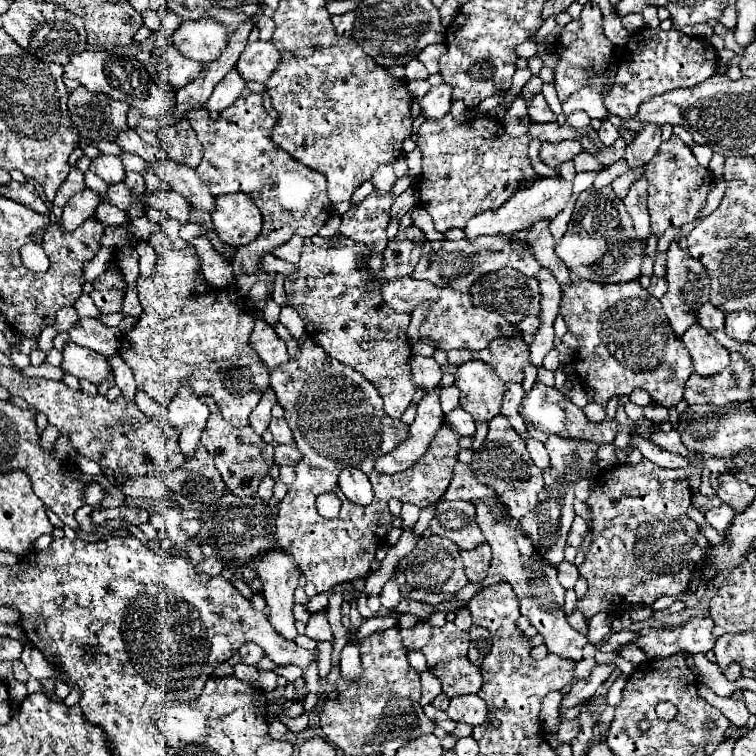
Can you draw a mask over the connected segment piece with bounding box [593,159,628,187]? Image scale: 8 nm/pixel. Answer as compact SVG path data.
M621 159L613 165L607 167L607 169L601 171L593 183L593 187L605 187L609 185L611 181L620 177L628 171L628 165L624 159Z

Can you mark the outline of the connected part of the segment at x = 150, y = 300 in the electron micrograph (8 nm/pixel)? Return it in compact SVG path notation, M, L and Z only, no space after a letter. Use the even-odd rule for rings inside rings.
M189 245L181 251L165 251L163 255L159 255L157 273L153 279L137 279L137 291L143 313L133 331L121 337L119 355L131 367L137 387L147 391L149 397L157 399L163 407L169 407L171 399L175 397L175 391L183 387L183 383L191 383L197 395L211 395L215 399L223 417L231 425L245 427L249 423L249 413L255 409L263 391L269 387L269 369L249 347L249 335L255 319L243 309L241 303L231 303L229 289L209 289L199 295L191 293L191 287L199 283L197 267L197 253Z

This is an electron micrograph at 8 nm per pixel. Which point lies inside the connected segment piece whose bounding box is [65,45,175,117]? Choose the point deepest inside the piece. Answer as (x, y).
(111, 71)

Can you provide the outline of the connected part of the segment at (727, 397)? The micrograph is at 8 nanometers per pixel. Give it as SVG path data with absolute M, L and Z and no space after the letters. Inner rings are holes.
M731 355L731 363L723 373L701 377L693 373L685 385L685 401L689 405L719 405L747 401L753 383L751 367L741 355Z

